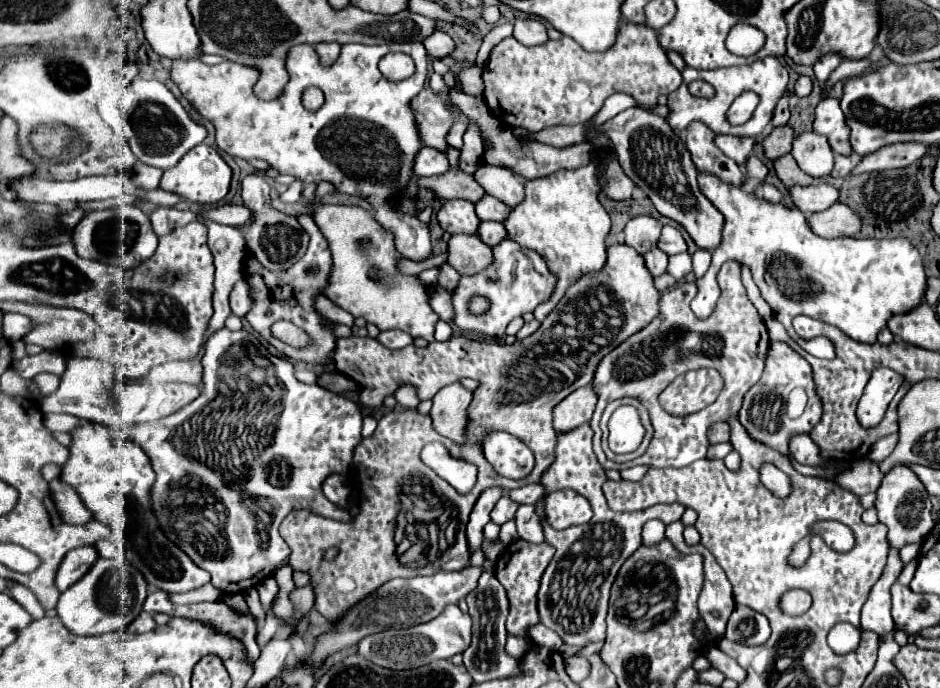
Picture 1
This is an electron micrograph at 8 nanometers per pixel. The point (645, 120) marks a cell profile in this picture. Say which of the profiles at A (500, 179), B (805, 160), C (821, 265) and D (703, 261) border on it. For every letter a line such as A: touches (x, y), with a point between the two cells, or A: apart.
A: apart
B: apart
C: touches (713, 207)
D: touches (704, 248)

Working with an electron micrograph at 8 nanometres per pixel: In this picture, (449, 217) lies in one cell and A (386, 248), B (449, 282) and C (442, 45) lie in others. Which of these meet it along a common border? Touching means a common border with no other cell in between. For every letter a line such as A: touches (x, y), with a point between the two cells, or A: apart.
A: apart
B: apart
C: apart

